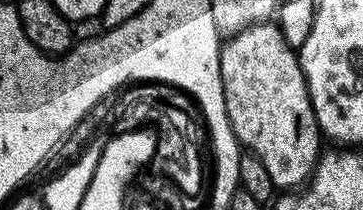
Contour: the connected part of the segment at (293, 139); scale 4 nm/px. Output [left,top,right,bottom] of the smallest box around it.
[220,21,321,189]

